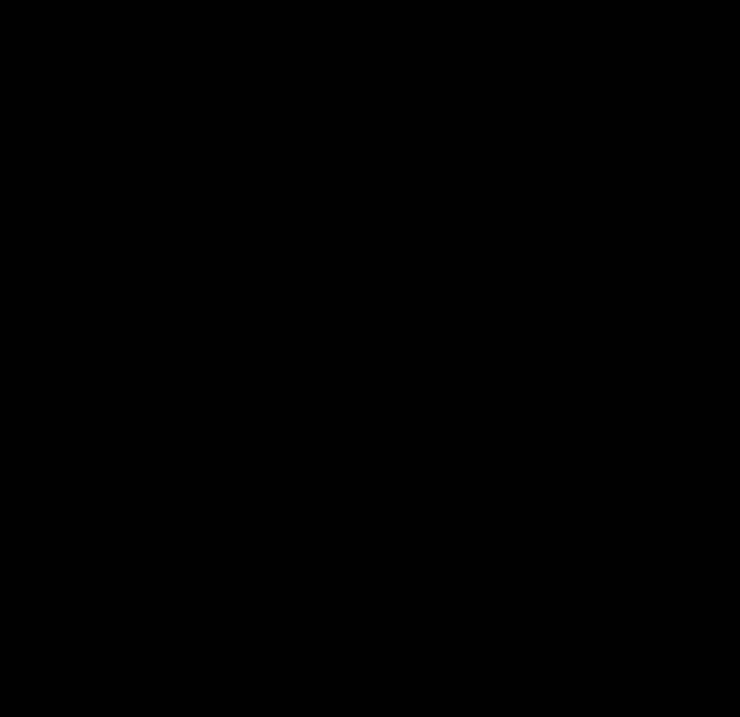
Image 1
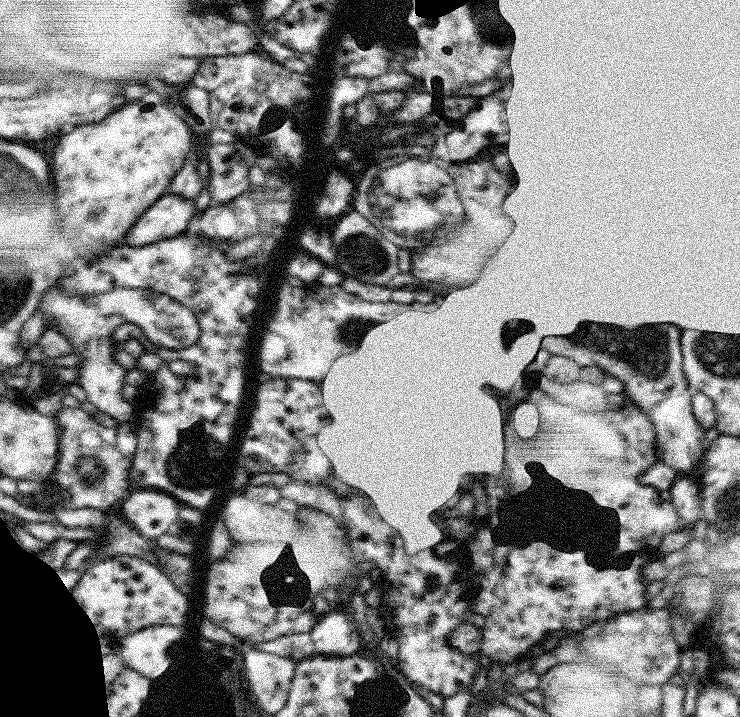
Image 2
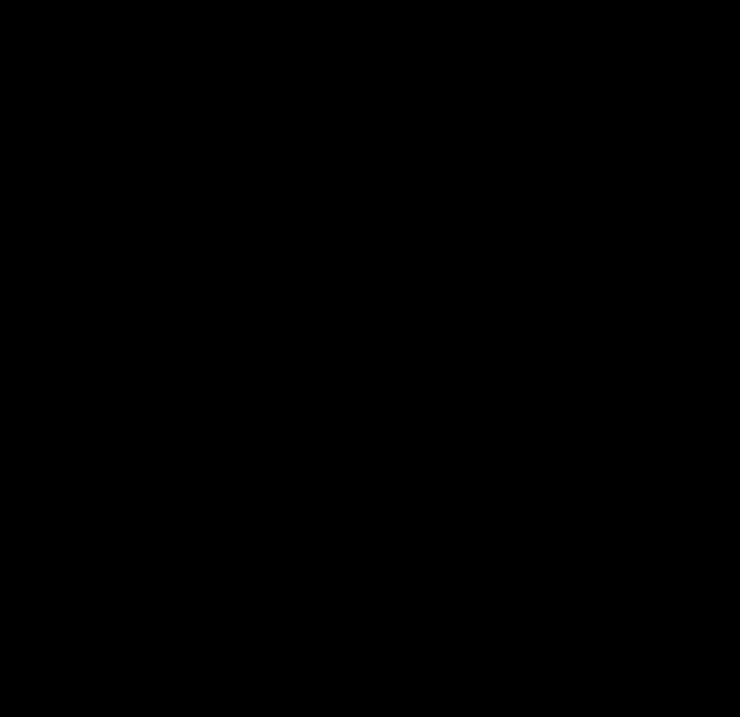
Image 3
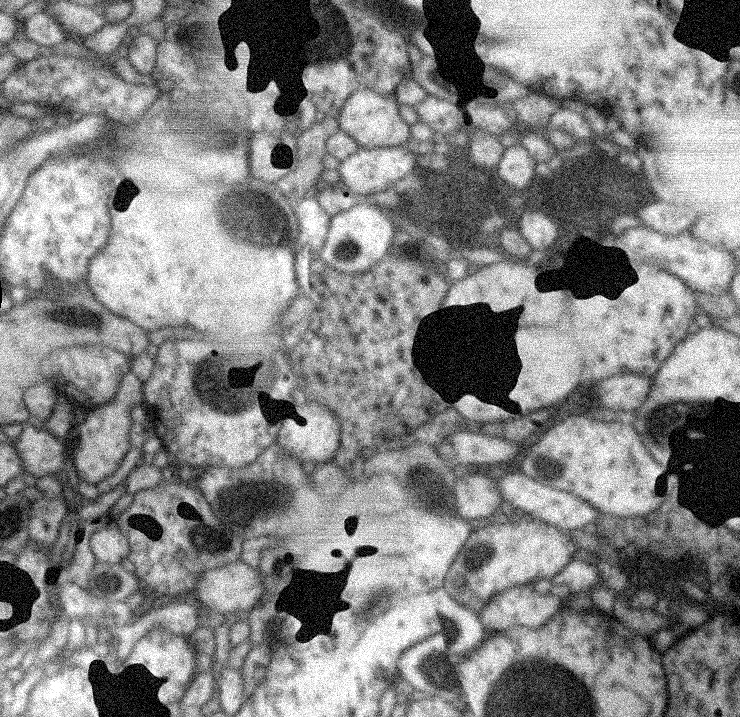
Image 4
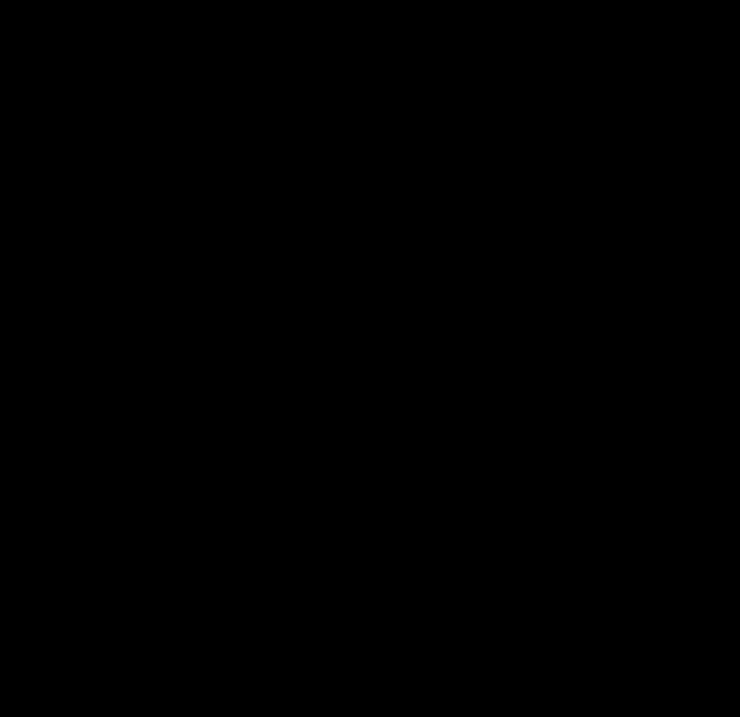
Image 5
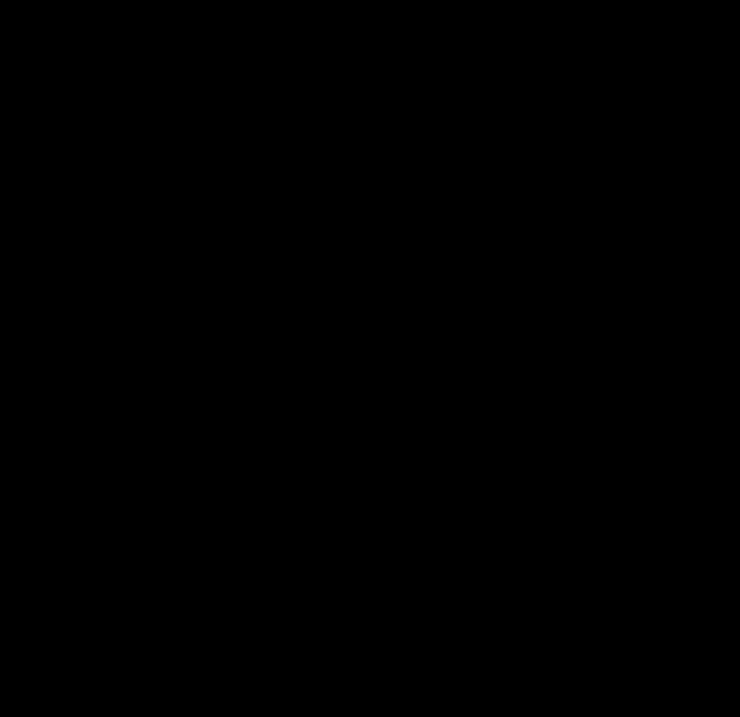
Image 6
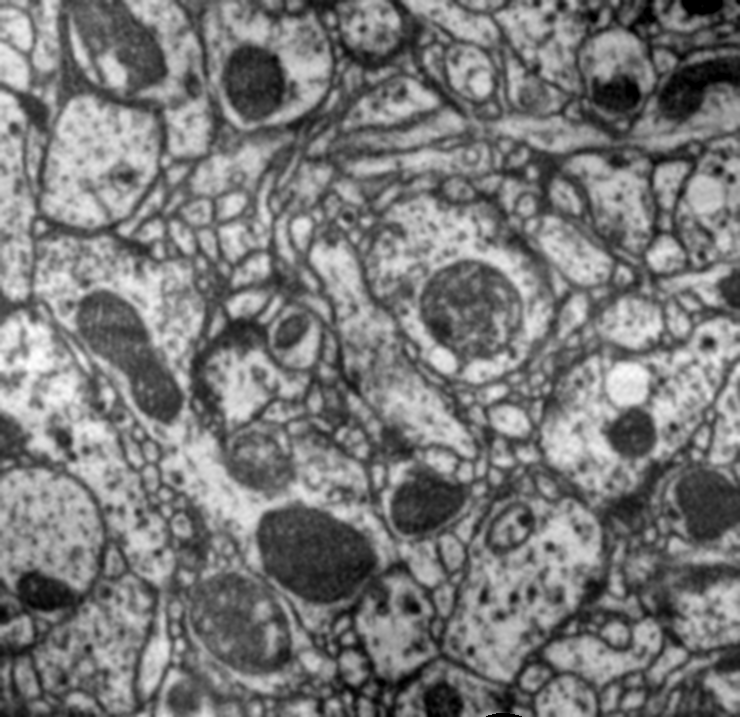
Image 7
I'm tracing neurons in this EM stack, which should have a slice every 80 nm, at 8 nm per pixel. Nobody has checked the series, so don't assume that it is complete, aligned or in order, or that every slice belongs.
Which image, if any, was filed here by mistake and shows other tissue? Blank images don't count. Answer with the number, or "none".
4

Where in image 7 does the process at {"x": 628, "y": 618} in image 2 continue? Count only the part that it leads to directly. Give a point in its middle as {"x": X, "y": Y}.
{"x": 703, "y": 504}

